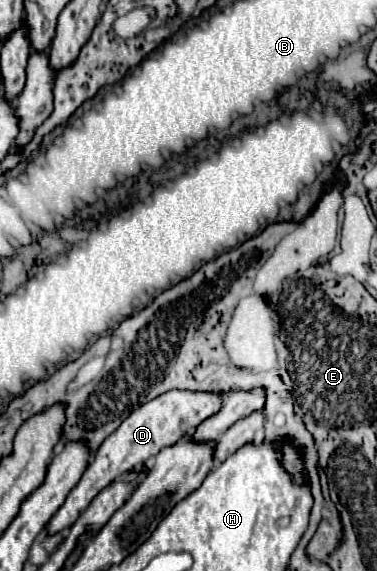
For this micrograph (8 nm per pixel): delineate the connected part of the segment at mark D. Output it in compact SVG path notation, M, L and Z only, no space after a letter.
M167 391L165 395L159 395L157 399L141 405L135 409L117 431L113 431L97 449L93 455L93 461L85 469L83 477L79 479L77 487L67 495L63 507L53 515L49 525L45 527L47 533L59 533L63 529L69 529L79 515L91 505L91 501L101 493L103 487L107 487L113 479L121 477L125 471L139 467L149 457L155 457L159 451L175 445L179 439L183 439L187 433L197 427L197 423L213 417L219 411L221 395L215 393L193 393L193 391Z

